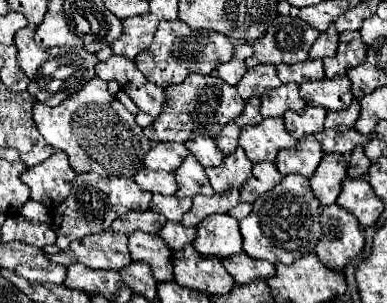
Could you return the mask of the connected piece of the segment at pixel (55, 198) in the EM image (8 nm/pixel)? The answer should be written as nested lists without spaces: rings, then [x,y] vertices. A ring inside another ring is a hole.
[[[54,152],[46,162],[28,168],[20,178],[30,188],[30,198],[56,208],[70,194],[76,172],[70,168],[64,152]]]

